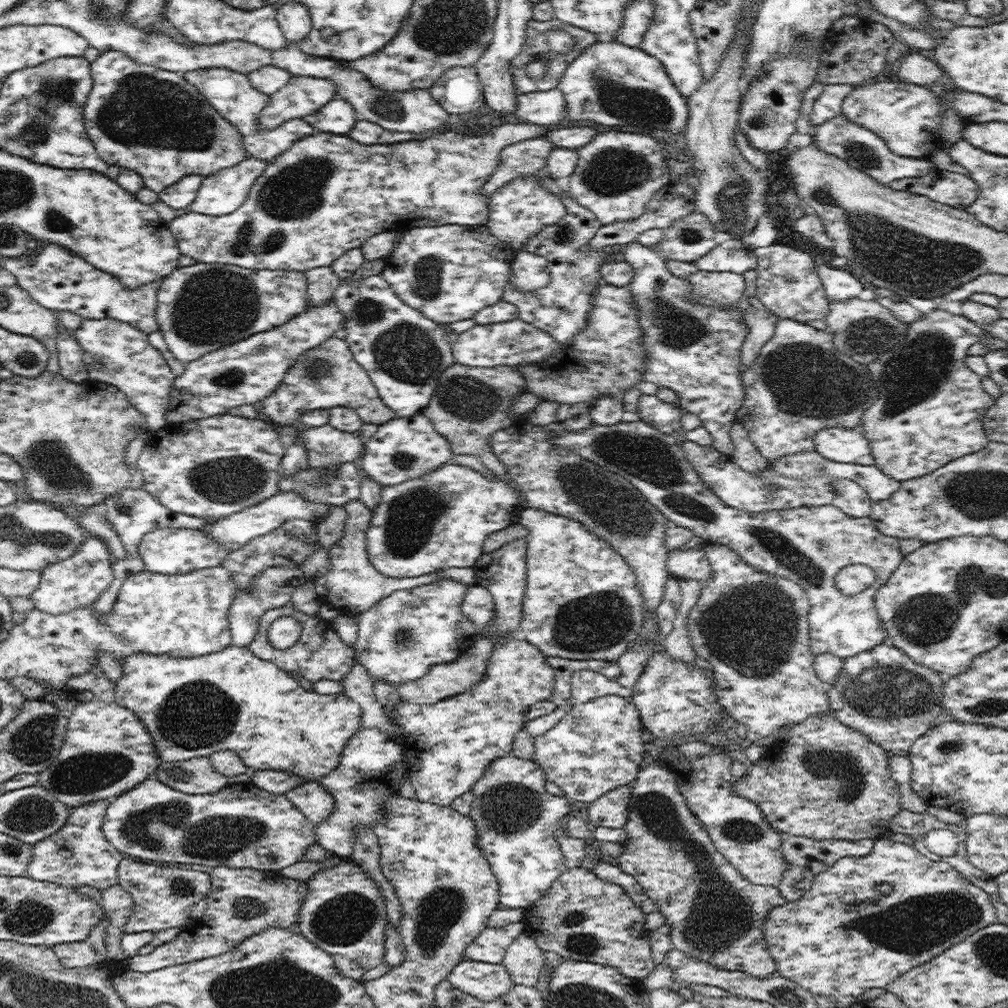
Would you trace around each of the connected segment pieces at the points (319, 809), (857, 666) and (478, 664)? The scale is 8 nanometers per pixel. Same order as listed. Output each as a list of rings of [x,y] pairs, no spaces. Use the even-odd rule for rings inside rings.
[[[318,781],[299,784],[296,788],[288,790],[288,798],[304,816],[314,825],[327,820],[335,810],[334,796]]]
[[[883,642],[871,650],[843,660],[843,667],[827,695],[830,710],[842,724],[867,736],[889,754],[908,756],[913,742],[931,728],[932,722],[943,712],[944,677],[926,665],[913,662],[899,647]]]
[[[480,636],[470,648],[463,653],[459,658],[456,658],[454,662],[448,664],[436,664],[428,673],[418,680],[413,680],[399,687],[399,698],[402,701],[410,701],[416,704],[435,703],[439,700],[450,698],[472,690],[477,684],[482,682],[485,677],[488,660],[492,651],[494,651],[494,642],[488,636]]]

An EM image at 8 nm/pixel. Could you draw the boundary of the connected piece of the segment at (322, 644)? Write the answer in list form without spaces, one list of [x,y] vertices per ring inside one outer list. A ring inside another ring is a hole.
[[[288,602],[280,608],[267,610],[262,615],[254,640],[247,647],[258,658],[272,662],[286,672],[297,672],[312,683],[322,679],[341,681],[355,665],[354,651],[338,636],[337,630],[331,621],[320,618],[318,613],[306,614],[298,610],[292,602]],[[281,616],[292,616],[302,623],[300,638],[294,646],[286,648],[286,650],[274,648],[268,640],[271,622]]]

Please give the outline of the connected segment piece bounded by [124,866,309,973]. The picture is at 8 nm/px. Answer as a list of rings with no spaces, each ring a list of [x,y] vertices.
[[[217,866],[209,875],[211,885],[205,898],[207,908],[203,916],[183,928],[174,940],[157,946],[150,954],[136,954],[128,958],[124,969],[152,972],[167,966],[216,957],[232,950],[245,938],[260,934],[269,927],[279,926],[289,930],[299,921],[302,903],[309,891],[307,881],[286,878],[281,871]]]

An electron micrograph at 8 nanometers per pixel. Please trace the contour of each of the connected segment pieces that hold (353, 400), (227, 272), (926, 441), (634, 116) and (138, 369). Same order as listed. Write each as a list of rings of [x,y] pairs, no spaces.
[[[336,334],[320,346],[300,355],[286,372],[282,382],[275,387],[274,392],[258,406],[262,417],[280,426],[288,426],[300,421],[304,412],[314,409],[330,409],[335,406],[353,408],[363,423],[378,426],[398,417],[382,402],[372,379],[356,362],[348,343],[342,335]]]
[[[196,261],[192,266],[177,267],[161,280],[156,323],[174,358],[186,364],[302,314],[309,304],[306,279],[306,273],[299,270],[252,270],[236,264]]]
[[[941,307],[924,314],[922,320],[910,324],[905,337],[898,344],[867,364],[878,398],[862,415],[860,429],[869,440],[875,465],[886,476],[900,482],[924,477],[947,462],[976,452],[989,443],[983,418],[995,400],[984,391],[981,377],[965,363],[970,346],[978,341],[984,341],[991,347],[1007,347],[1007,342],[991,338],[984,328],[972,320],[955,316],[950,309]]]
[[[614,39],[610,42],[596,42],[594,46],[586,48],[583,54],[569,65],[558,87],[568,103],[567,120],[571,122],[564,122],[565,126],[586,120],[591,125],[620,126],[630,132],[642,132],[640,128],[644,128],[644,132],[660,132],[662,137],[670,138],[682,135],[689,118],[687,100],[672,83],[662,63],[639,47],[628,47]]]
[[[114,318],[102,320],[84,319],[72,332],[83,348],[83,359],[89,379],[111,384],[119,388],[135,406],[150,431],[166,426],[166,411],[170,404],[175,374],[161,352],[152,346],[149,336],[139,328]]]

